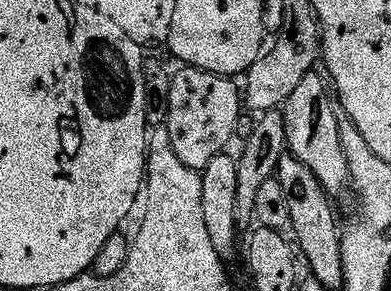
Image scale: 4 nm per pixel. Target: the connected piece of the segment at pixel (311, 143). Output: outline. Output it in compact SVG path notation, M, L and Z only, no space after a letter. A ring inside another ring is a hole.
M312 71L304 79L300 79L300 87L296 87L296 91L292 91L292 95L286 100L286 147L289 156L314 172L327 193L337 195L345 189L347 191L350 185L348 159L341 147L340 133L336 131L335 102L332 100L327 78L322 77L317 77L317 72Z

